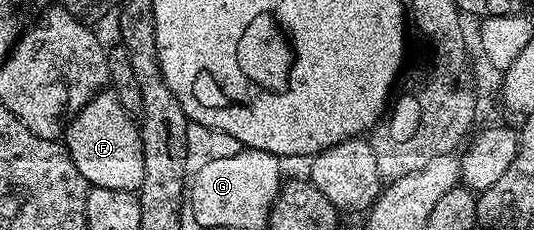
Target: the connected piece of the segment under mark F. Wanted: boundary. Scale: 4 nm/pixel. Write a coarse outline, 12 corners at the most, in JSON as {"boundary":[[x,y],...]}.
{"boundary":[[112,89],[68,120],[90,187],[140,191],[143,141]]}

